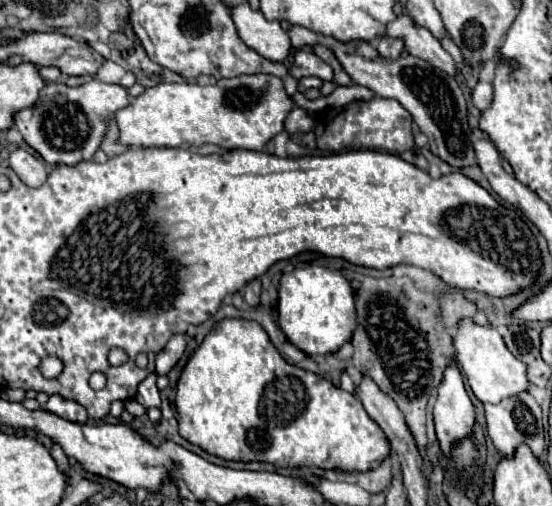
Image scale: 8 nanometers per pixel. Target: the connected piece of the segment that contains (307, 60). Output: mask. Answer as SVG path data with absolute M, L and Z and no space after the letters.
M295 52L293 54L293 66L291 66L291 76L297 80L303 76L317 76L321 80L333 82L333 68L317 58L313 52Z

